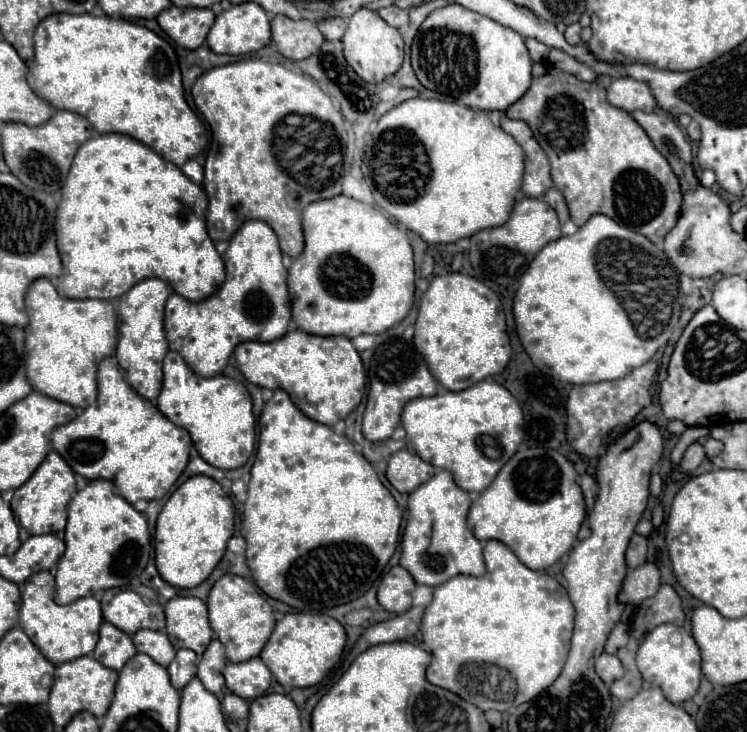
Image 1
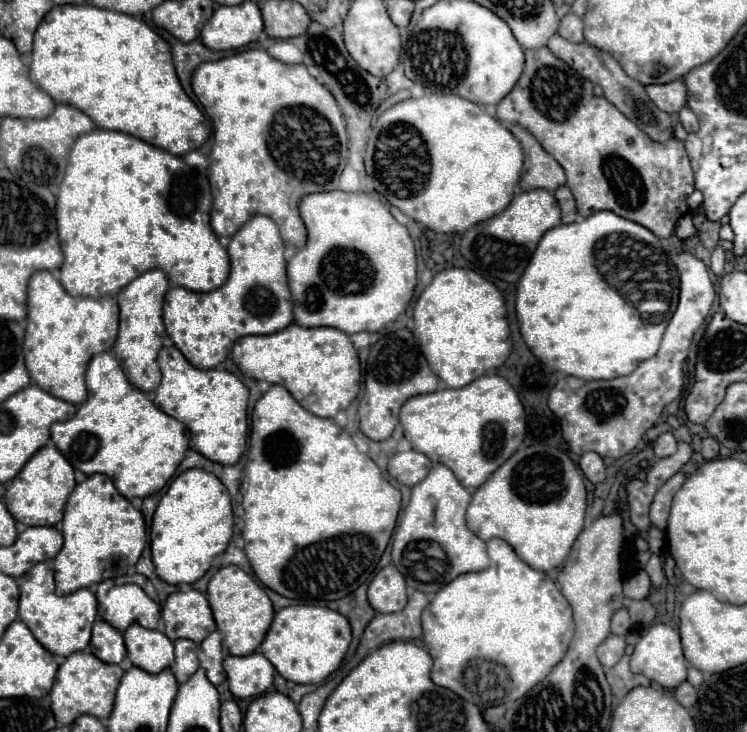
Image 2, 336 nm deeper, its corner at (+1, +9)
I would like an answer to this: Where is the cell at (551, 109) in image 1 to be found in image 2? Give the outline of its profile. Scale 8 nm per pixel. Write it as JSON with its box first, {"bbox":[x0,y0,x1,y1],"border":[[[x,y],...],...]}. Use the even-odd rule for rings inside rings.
{"bbox":[496,46,694,238],"border":[[[546,46],[538,50],[526,50],[524,72],[514,90],[498,104],[496,118],[500,122],[516,122],[524,126],[542,144],[542,148],[558,160],[566,172],[568,188],[576,198],[580,216],[590,216],[598,210],[610,210],[626,220],[646,226],[658,238],[668,238],[674,232],[678,218],[688,214],[686,200],[694,192],[694,170],[690,166],[684,142],[678,138],[670,138],[666,142],[654,142],[648,138],[604,96],[594,96],[592,84],[560,58],[556,58]]]}

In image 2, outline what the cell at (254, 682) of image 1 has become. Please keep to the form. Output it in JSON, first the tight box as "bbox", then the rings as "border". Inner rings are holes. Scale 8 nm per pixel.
{"bbox":[224,652,274,698],"border":[[[262,652],[248,656],[226,656],[224,670],[228,674],[230,692],[236,698],[252,698],[264,694],[272,686],[274,668]]]}

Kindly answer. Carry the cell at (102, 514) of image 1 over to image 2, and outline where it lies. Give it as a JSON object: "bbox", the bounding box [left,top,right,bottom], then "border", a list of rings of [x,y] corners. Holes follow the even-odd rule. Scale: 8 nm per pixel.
{"bbox":[52,474,146,594],"border":[[[92,474],[68,496],[62,519],[63,547],[52,562],[56,592],[68,594],[88,588],[106,578],[126,574],[146,546],[146,524],[136,510],[104,474]]]}

